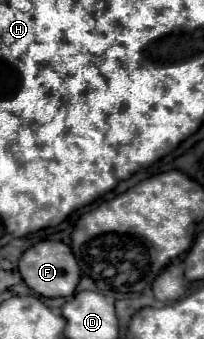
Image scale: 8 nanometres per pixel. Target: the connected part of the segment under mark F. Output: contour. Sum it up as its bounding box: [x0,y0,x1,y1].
[18,241,80,297]

